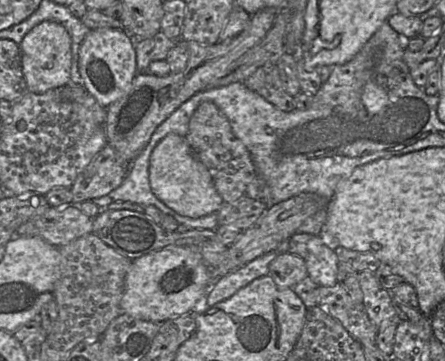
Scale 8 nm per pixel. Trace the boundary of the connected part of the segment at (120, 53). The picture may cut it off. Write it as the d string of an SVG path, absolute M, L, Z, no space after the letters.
M90 29L79 49L79 73L82 78L82 85L84 85L85 89L96 98L101 106L108 107L128 92L137 74L135 41L122 29Z

